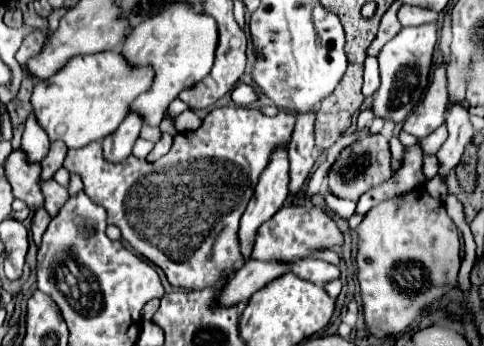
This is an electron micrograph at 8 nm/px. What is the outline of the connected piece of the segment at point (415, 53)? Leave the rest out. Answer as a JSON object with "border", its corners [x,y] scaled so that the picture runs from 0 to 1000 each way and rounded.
{"border":[[[884,66],[868,78],[835,78],[810,118],[802,118],[789,136],[789,147],[781,153],[789,246],[777,263],[777,280],[764,303],[773,338],[831,355],[847,332],[847,321],[864,303],[884,246],[884,205],[893,188],[893,153],[901,118],[905,118],[905,84],[897,66]]]}

